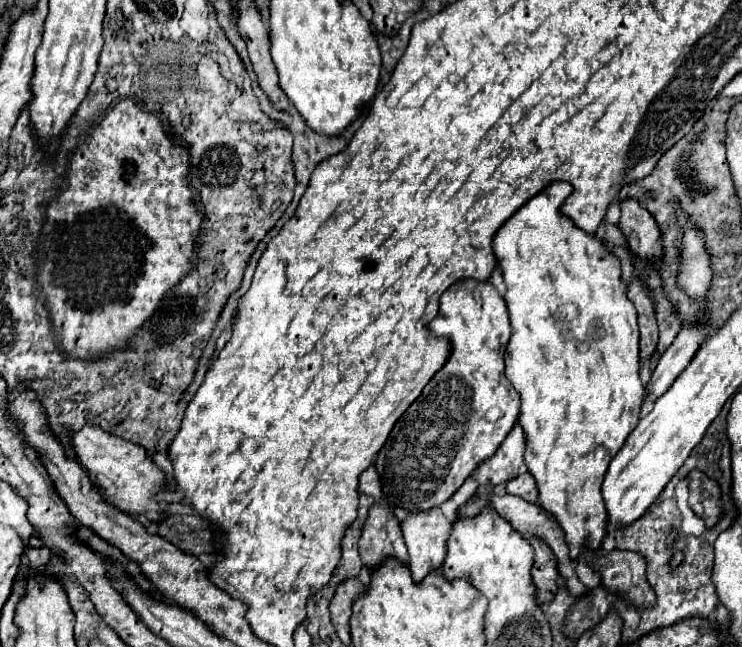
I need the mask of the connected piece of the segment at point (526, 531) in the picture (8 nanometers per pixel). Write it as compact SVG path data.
M478 494L476 498L472 498L472 500L468 500L468 502L464 502L462 506L460 506L460 510L458 510L458 518L474 518L474 514L480 514L482 512L482 508L486 508L486 506L492 506L506 522L510 522L520 534L524 534L524 536L538 536L538 538L542 538L552 550L554 550L554 554L558 556L558 572L566 578L566 588L574 594L574 596L582 596L584 592L586 592L586 586L578 580L578 576L576 576L576 562L572 562L570 560L570 556L568 556L568 546L566 546L566 542L564 542L564 532L558 528L558 524L554 522L554 520L550 520L548 518L548 514L538 506L538 504L530 504L530 502L524 502L522 498L518 498L518 496L512 496L512 494L504 494L504 496L498 496L498 494Z

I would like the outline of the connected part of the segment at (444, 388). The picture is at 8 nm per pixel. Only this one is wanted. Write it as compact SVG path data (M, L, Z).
M464 280L452 286L440 298L440 314L434 322L430 322L428 328L436 336L450 338L452 354L444 368L426 384L420 398L396 422L386 444L380 448L372 462L382 480L384 496L392 506L400 506L408 512L432 510L446 502L466 482L476 466L478 470L472 474L472 478L478 482L478 486L498 486L516 478L520 466L524 464L524 434L516 424L520 412L520 396L516 390L512 390L512 384L504 376L504 350L508 346L508 338L512 336L512 326L502 296L490 282Z

